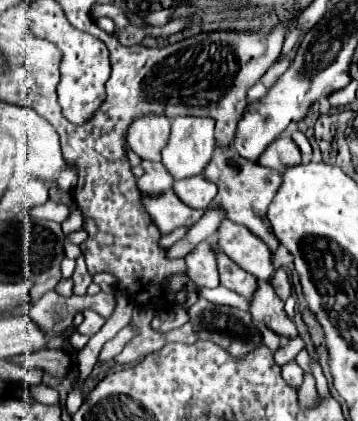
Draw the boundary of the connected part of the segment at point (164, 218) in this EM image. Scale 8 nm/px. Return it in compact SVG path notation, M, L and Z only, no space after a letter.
M164 192L164 196L156 198L144 196L144 206L162 234L170 234L180 226L190 228L204 216L204 210L186 206L174 192Z

